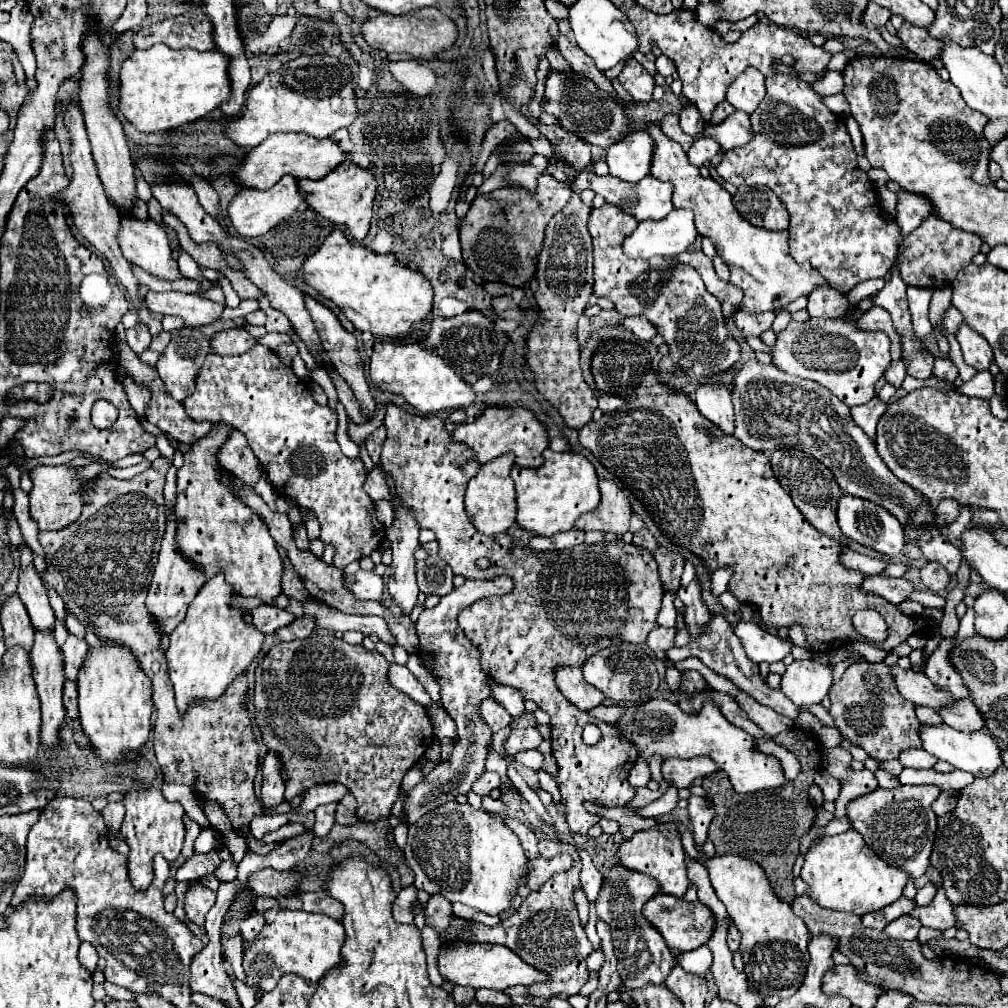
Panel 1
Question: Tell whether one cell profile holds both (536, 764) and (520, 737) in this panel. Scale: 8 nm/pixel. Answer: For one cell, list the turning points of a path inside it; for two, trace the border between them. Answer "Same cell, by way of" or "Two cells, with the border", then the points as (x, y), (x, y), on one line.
Two cells, with the border (513, 759), (514, 756), (519, 752), (538, 749)

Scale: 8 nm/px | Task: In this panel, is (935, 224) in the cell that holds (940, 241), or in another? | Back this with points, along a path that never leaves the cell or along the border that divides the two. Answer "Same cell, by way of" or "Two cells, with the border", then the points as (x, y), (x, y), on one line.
Same cell, by way of (938, 232)

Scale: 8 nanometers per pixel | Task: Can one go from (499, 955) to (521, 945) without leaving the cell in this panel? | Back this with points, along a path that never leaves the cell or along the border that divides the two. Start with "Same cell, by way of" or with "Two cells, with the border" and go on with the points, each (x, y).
Two cells, with the border (454, 941), (507, 946), (523, 962), (540, 970), (542, 973), (548, 974), (546, 982), (534, 983), (527, 987)

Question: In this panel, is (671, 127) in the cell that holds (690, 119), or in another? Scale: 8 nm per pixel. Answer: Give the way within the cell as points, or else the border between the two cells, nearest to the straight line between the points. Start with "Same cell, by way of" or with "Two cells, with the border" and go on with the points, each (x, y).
Two cells, with the border (679, 115), (680, 125), (683, 129), (683, 132), (690, 134), (690, 137), (696, 139)

